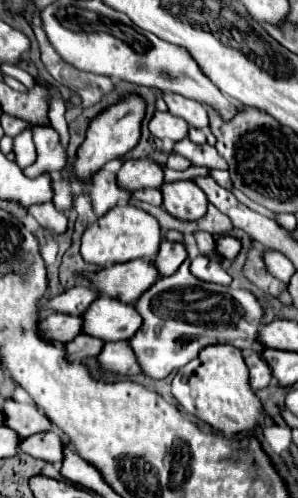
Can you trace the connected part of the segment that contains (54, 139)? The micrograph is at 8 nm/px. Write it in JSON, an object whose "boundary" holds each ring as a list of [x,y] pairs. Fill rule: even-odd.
{"boundary":[[[37,126],[33,129],[33,141],[39,149],[35,165],[25,169],[29,177],[39,177],[43,173],[59,176],[67,163],[67,149],[61,145],[59,133],[50,126]]]}

